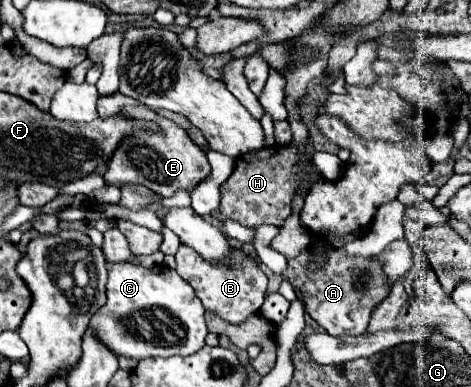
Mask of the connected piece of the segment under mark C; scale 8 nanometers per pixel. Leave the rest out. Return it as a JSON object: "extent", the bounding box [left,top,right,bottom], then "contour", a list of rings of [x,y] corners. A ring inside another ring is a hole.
{"extent":[90,262,208,360],"contour":[[[116,262],[110,264],[108,270],[108,284],[106,284],[106,304],[90,318],[90,328],[96,332],[96,338],[110,348],[116,356],[126,356],[132,360],[144,360],[150,356],[190,356],[198,352],[204,346],[204,338],[208,334],[206,322],[204,322],[204,306],[200,298],[194,294],[194,288],[190,288],[176,270],[172,268],[158,268],[158,270],[148,270],[138,264],[130,262]],[[146,308],[164,308],[172,316],[172,326],[174,334],[180,334],[180,342],[168,344],[168,346],[156,346],[146,340],[134,338],[134,334],[128,332],[124,326],[124,320],[134,314],[134,310],[146,310]]]}

